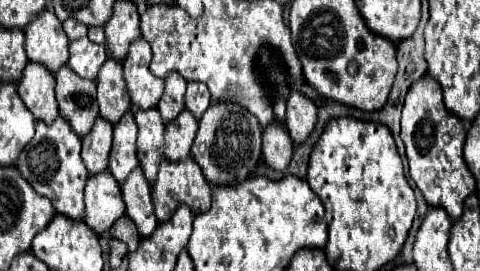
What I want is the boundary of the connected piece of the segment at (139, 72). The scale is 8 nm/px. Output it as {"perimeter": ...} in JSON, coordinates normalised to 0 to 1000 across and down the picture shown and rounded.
{"perimeter":[[[292,137],[271,166],[271,188],[258,218],[258,299],[283,402],[325,395],[342,336],[342,299],[321,284],[308,255],[313,210],[313,166]]]}

